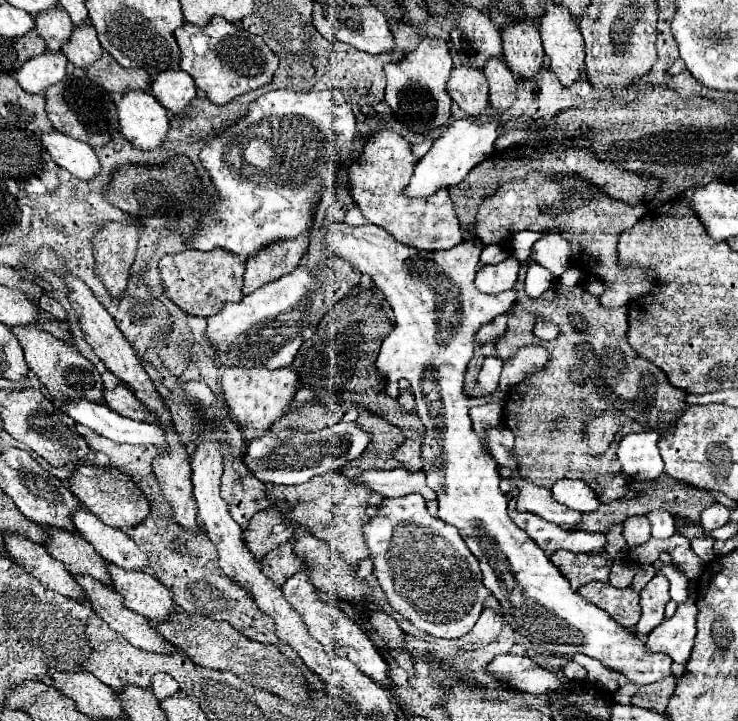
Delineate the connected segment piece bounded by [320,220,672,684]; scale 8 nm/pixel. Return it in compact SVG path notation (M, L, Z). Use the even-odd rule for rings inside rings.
M324 220L320 228L322 228L322 244L336 256L348 260L360 272L372 276L372 280L384 292L386 300L394 310L396 326L394 332L390 332L382 342L376 366L386 380L406 378L410 382L412 394L416 398L416 412L422 424L426 426L422 442L422 460L424 460L424 470L428 474L428 486L438 494L438 506L440 506L438 518L460 530L466 546L478 558L484 576L482 582L498 598L506 622L510 622L510 626L518 630L522 636L526 636L532 644L538 644L548 652L556 652L568 658L576 652L582 652L586 656L600 660L606 668L624 674L632 684L652 684L654 680L670 676L672 660L662 652L658 654L650 652L646 644L636 636L636 632L630 632L626 626L612 620L608 612L588 602L578 590L572 590L568 578L562 576L562 572L552 564L552 560L548 560L548 556L538 548L538 544L524 530L520 530L506 512L508 502L498 488L500 476L496 462L482 450L478 436L472 432L468 416L468 410L478 404L498 402L504 405L506 393L500 392L481 398L464 396L464 370L474 354L476 332L484 324L492 322L496 316L504 314L516 302L516 288L508 290L508 296L490 296L476 290L474 272L480 264L478 256L484 244L480 240L468 240L456 244L450 250L426 252L400 244L384 228L374 224L368 224L368 228L358 228L344 222L334 224Z

